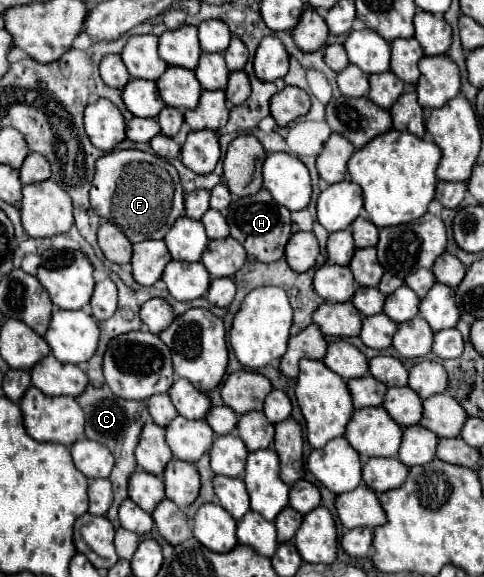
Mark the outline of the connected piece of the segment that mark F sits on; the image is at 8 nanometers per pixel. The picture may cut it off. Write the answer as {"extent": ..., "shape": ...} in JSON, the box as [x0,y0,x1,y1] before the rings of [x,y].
{"extent":[90,150,184,242],"shape":[[[112,150],[96,160],[90,204],[102,220],[116,224],[130,242],[162,240],[176,218],[184,216],[184,190],[176,168],[166,158],[140,150]]]}

